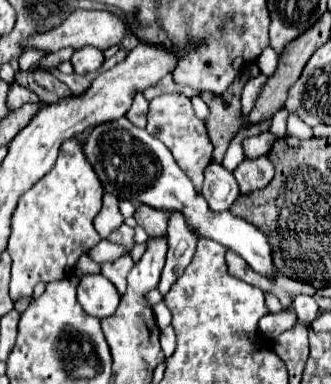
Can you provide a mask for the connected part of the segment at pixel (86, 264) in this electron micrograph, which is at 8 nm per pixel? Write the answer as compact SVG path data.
M86 252L80 257L79 261L77 262L77 265L73 270L73 275L80 278L82 275L88 273L89 274L100 273L100 264L91 260L88 255L88 252Z

